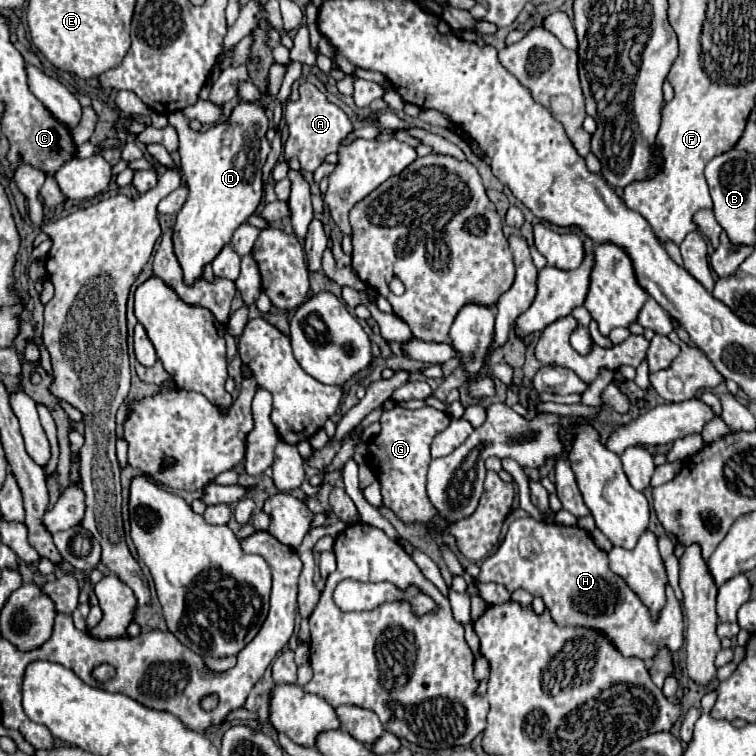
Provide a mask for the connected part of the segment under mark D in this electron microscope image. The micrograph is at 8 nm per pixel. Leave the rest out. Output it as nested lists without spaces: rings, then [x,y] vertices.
[[[258,100],[236,104],[224,122],[218,122],[206,132],[190,130],[190,121],[182,111],[172,112],[167,118],[180,138],[180,169],[188,184],[188,200],[176,216],[174,250],[186,284],[192,284],[202,276],[204,266],[216,258],[222,246],[230,242],[234,230],[244,224],[262,202],[262,166],[270,152],[266,138],[270,122],[266,106]]]

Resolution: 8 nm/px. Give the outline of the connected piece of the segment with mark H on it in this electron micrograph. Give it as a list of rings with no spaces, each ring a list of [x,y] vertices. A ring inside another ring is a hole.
[[[530,516],[514,520],[500,548],[482,562],[478,582],[494,582],[508,592],[522,588],[532,596],[540,596],[558,626],[594,628],[602,632],[622,656],[650,660],[658,648],[670,648],[674,654],[684,642],[682,606],[676,600],[672,586],[666,586],[666,604],[658,618],[652,620],[650,610],[642,600],[638,600],[628,584],[610,570],[608,554],[578,526],[548,524]],[[534,540],[540,546],[538,552],[534,552]]]

